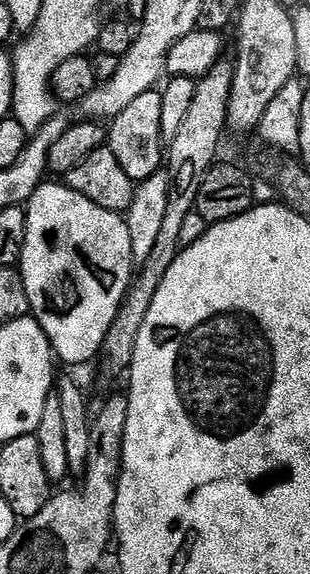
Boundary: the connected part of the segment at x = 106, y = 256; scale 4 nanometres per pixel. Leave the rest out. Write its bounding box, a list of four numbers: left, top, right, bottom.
[20,183,136,365]

